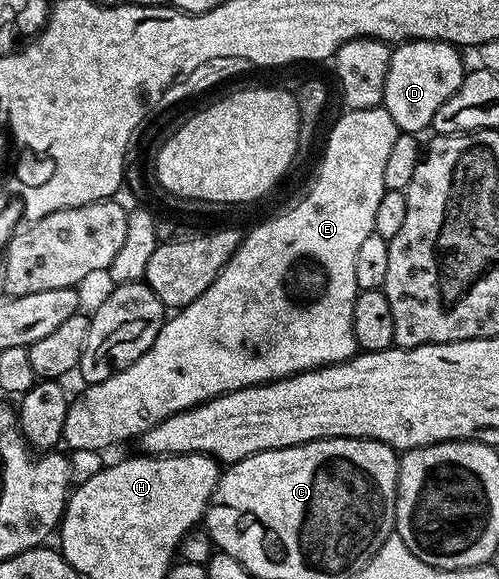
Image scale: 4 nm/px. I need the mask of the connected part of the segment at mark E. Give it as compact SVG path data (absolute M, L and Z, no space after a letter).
M384 106L355 108L333 124L317 177L309 193L294 208L274 220L265 220L253 228L237 245L237 252L211 282L202 296L170 315L159 330L155 342L123 372L117 372L98 384L90 384L67 410L64 443L72 450L101 452L124 440L136 441L151 426L159 426L167 417L235 390L272 380L285 380L299 372L341 364L358 355L353 315L358 287L355 282L355 258L361 244L374 235L375 214L386 194L383 170L399 135L399 129Z

